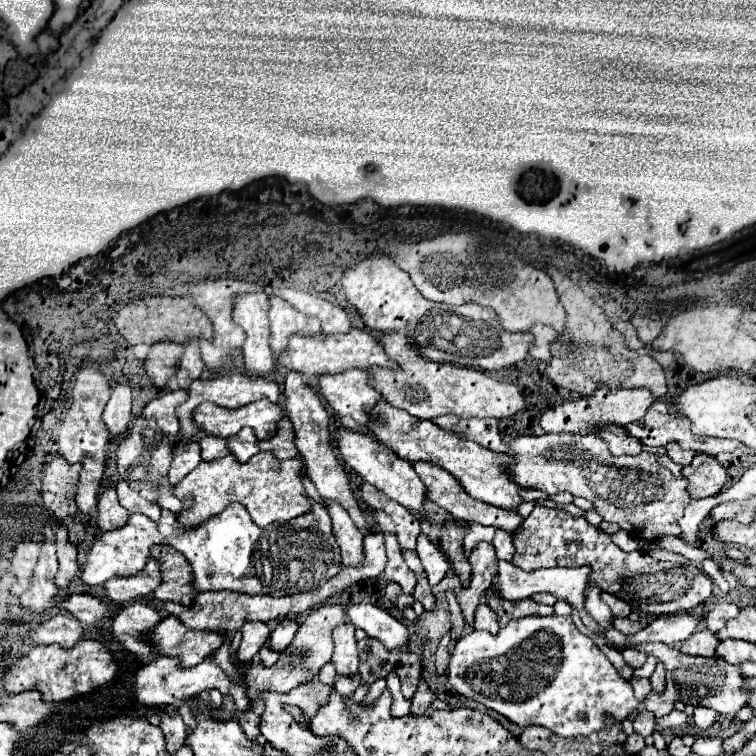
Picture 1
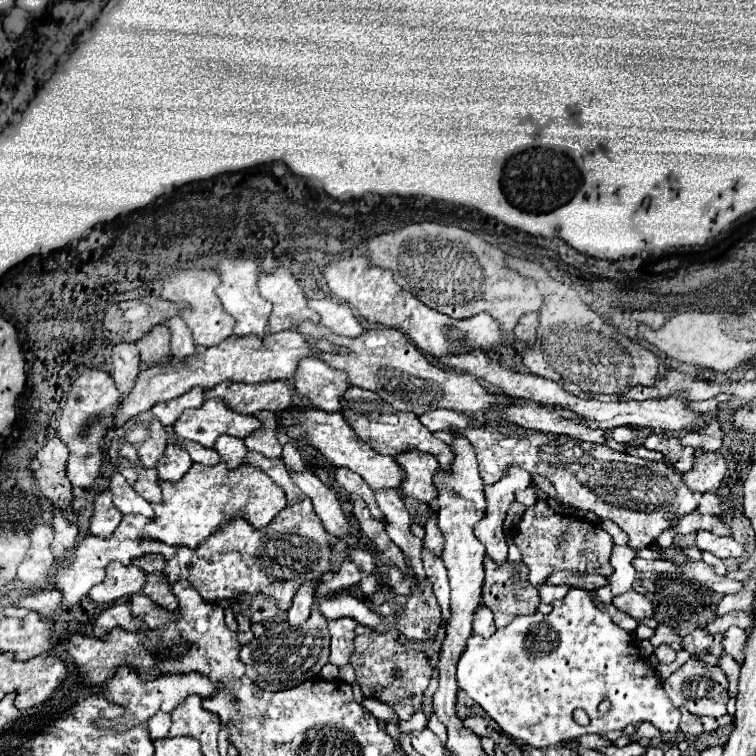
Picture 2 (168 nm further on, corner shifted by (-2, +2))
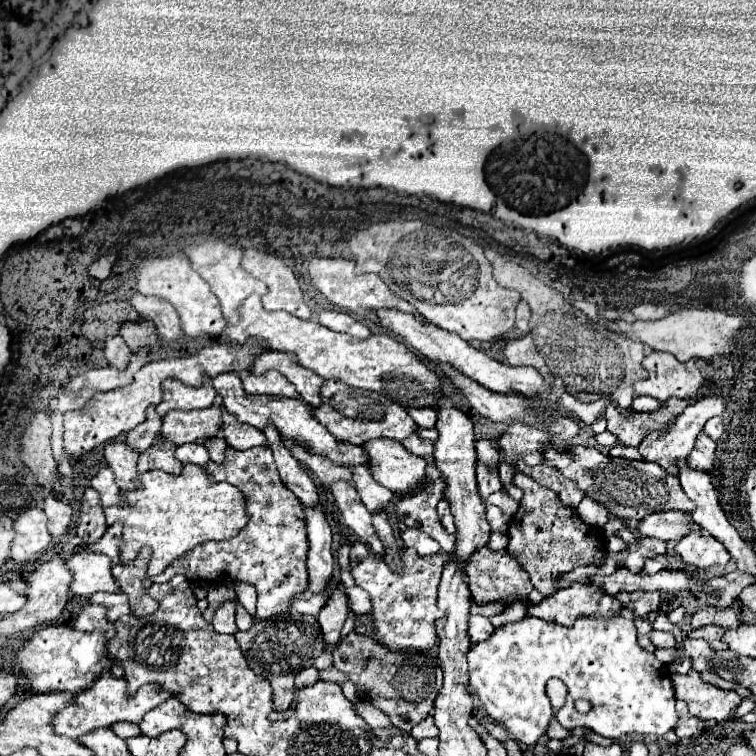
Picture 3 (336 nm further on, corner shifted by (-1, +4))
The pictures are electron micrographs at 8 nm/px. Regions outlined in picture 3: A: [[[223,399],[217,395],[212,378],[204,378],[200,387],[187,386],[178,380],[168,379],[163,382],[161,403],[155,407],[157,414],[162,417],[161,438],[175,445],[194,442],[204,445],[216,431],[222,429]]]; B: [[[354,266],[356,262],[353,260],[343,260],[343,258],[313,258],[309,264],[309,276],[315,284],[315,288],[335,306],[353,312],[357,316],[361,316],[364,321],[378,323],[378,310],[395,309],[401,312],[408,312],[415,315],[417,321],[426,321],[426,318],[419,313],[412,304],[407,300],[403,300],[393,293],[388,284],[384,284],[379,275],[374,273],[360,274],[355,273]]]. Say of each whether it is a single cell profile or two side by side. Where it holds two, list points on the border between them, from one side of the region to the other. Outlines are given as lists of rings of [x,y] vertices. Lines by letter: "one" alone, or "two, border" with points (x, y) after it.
A: two, border (217, 396), (208, 407), (170, 410), (162, 417)
B: one

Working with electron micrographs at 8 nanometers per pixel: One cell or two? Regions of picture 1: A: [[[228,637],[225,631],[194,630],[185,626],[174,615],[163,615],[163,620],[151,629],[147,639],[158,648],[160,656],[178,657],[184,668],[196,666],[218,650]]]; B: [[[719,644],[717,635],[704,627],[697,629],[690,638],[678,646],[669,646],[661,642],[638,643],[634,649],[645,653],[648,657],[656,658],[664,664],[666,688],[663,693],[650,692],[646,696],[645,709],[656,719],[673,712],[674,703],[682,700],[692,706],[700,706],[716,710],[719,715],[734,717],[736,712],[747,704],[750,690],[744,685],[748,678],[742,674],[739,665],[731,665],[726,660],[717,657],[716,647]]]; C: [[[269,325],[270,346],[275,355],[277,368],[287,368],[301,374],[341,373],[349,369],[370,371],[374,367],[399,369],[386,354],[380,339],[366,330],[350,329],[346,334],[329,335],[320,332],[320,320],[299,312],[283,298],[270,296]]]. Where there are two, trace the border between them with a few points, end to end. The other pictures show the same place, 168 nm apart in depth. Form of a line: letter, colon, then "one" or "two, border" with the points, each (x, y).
A: one
B: two, border (678, 646), (684, 653), (690, 655), (716, 657)
C: two, border (319, 332), (313, 334), (293, 334), (288, 340), (286, 350), (276, 358)

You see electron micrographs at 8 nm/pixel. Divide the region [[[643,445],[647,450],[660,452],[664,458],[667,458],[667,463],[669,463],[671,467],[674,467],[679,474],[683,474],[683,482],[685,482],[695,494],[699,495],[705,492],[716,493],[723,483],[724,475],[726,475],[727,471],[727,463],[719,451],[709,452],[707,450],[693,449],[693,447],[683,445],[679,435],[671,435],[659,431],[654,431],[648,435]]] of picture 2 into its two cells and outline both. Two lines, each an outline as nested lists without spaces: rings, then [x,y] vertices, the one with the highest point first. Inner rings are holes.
[[[654,431],[645,438],[643,445],[647,450],[660,452],[679,474],[692,470],[695,449],[683,445],[679,435]]]
[[[695,449],[692,470],[685,472],[682,479],[695,494],[716,493],[723,483],[726,471],[727,463],[719,451]]]

